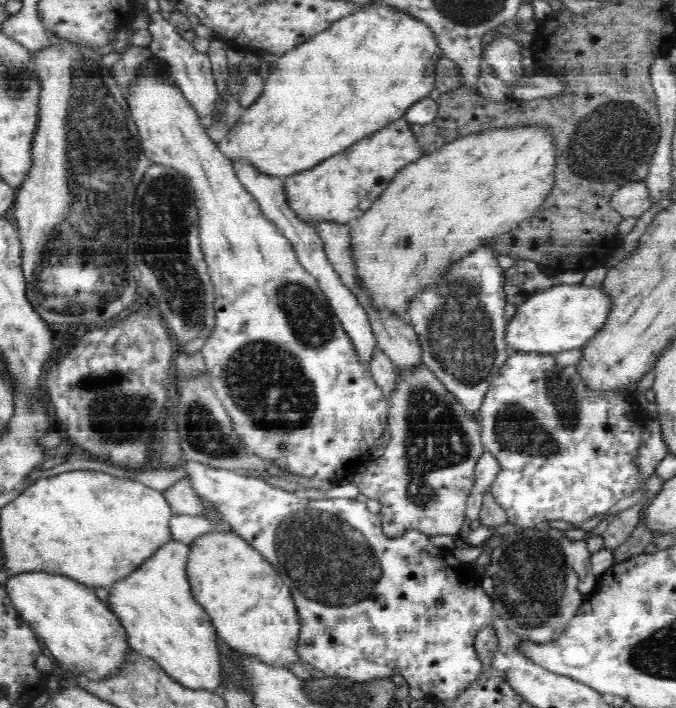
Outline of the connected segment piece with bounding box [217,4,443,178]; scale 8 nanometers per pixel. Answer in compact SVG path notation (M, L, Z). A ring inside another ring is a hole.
M372 4L359 11L354 11L349 15L340 17L340 20L333 22L330 28L324 29L304 44L300 44L300 46L278 57L272 66L270 76L265 80L262 94L248 109L243 110L242 116L232 126L228 134L218 142L217 146L220 152L223 152L234 164L236 162L248 162L259 172L269 176L276 176L277 178L287 178L300 171L314 168L314 166L324 162L328 157L342 152L345 148L352 147L352 144L356 144L362 138L385 128L387 124L392 123L394 120L403 118L412 105L416 105L418 101L429 97L430 92L435 88L436 60L439 60L442 56L443 54L438 48L438 41L436 41L434 31L428 25L422 23L420 19L386 5Z

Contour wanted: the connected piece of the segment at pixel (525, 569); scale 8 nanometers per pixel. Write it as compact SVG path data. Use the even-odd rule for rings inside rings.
M519 527L515 533L505 535L502 544L492 550L490 566L482 575L482 589L492 599L494 609L508 629L521 640L530 640L538 645L552 644L558 640L583 602L583 595L578 591L580 576L568 566L559 540L552 540L535 527Z

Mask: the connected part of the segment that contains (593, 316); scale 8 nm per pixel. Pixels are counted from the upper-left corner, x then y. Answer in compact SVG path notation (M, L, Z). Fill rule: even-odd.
M558 284L524 300L508 322L506 340L514 352L554 355L562 350L582 348L607 324L612 298L604 288L578 284Z

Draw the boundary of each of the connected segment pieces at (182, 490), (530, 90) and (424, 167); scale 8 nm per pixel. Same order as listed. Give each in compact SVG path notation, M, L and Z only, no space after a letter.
M188 478L176 480L172 486L162 490L168 499L172 514L186 514L190 516L206 516L206 510L200 501L200 496L195 493L192 483Z
M536 72L528 76L524 74L519 83L510 89L515 99L526 101L540 97L555 99L566 87L567 84L560 78L544 76L543 73Z
M540 126L496 128L488 129L488 132L472 133L470 136L458 138L434 152L422 155L421 158L402 168L372 206L350 224L351 249L353 250L352 255L355 256L356 273L360 276L360 283L364 284L364 288L367 288L368 292L371 292L372 307L388 309L394 315L405 317L408 296L404 296L404 292L412 292L412 288L416 288L416 284L424 284L424 280L432 280L432 276L436 276L436 268L444 268L444 264L448 264L448 260L452 260L452 256L464 256L464 252L468 252L468 248L476 250L476 246L480 248L481 243L498 238L501 234L518 226L528 216L532 216L555 184L556 149L555 139L549 134L549 130Z

